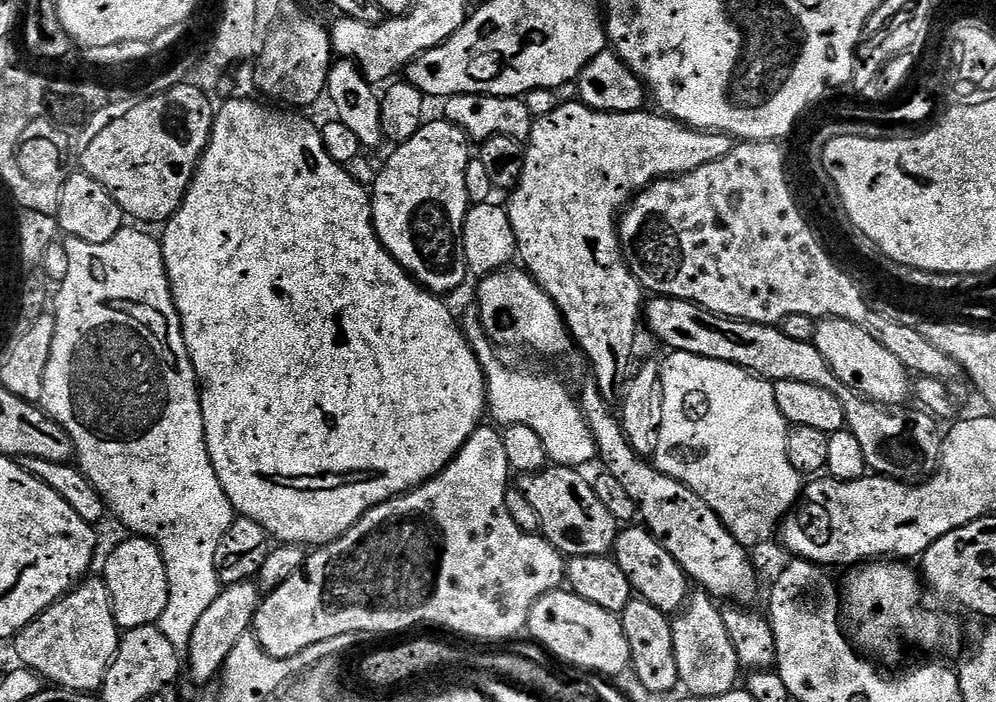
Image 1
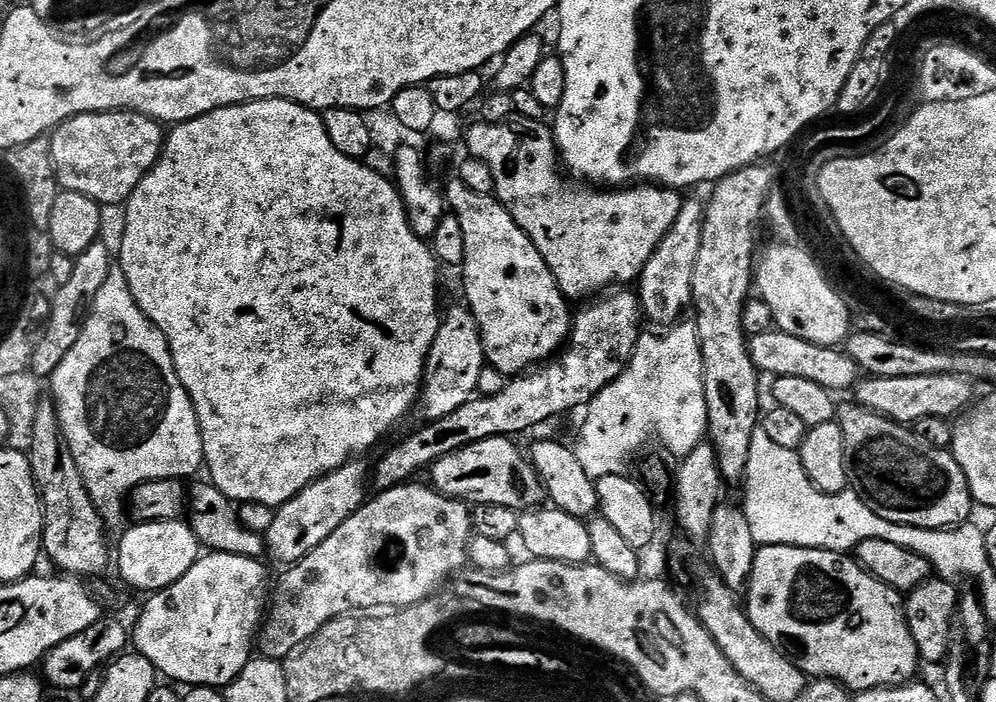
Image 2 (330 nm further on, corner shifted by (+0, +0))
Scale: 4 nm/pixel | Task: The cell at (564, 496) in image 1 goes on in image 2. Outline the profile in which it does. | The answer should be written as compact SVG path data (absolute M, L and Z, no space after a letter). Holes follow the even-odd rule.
M506 436L474 442L454 454L446 454L430 469L431 487L451 500L462 500L469 506L493 504L517 510L535 510L545 503L544 483L531 459L515 448Z

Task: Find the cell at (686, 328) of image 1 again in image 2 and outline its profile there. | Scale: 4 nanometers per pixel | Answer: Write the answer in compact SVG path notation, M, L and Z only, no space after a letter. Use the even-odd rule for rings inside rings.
M855 402L839 405L838 423L844 439L848 475L855 483L857 480L861 484L859 487L863 495L873 505L880 507L879 514L886 518L886 522L898 522L919 528L946 529L969 523L971 516L968 515L972 508L974 509L972 492L968 488L966 474L962 474L962 466L958 466L949 449L927 445L922 438L916 436L909 425L880 416Z

